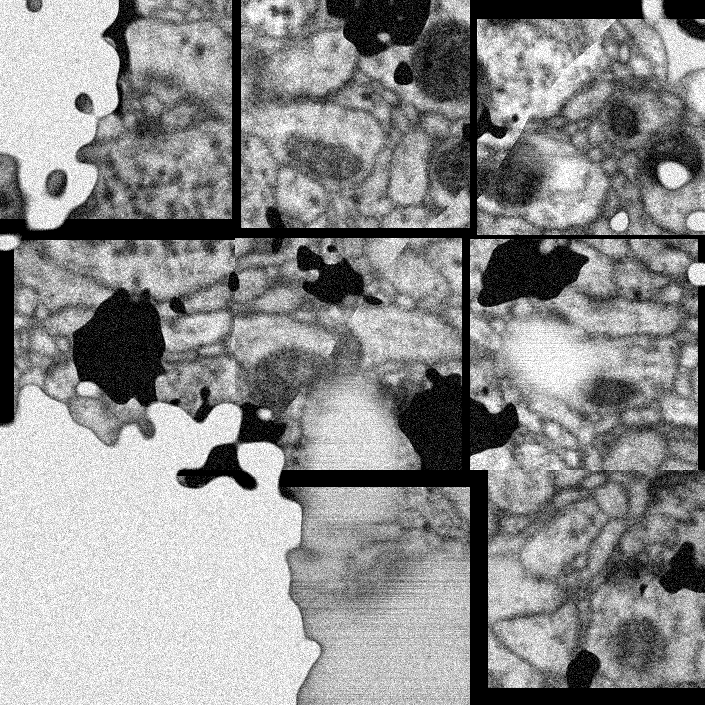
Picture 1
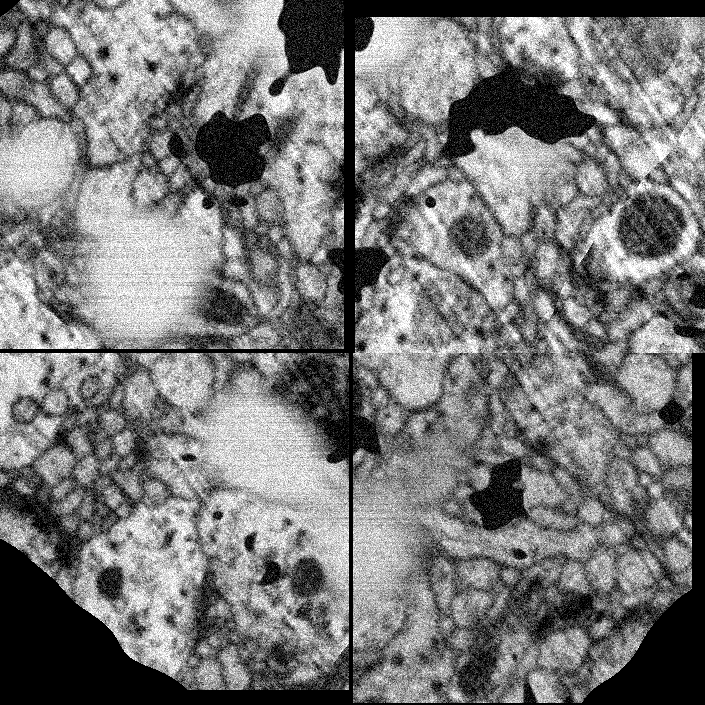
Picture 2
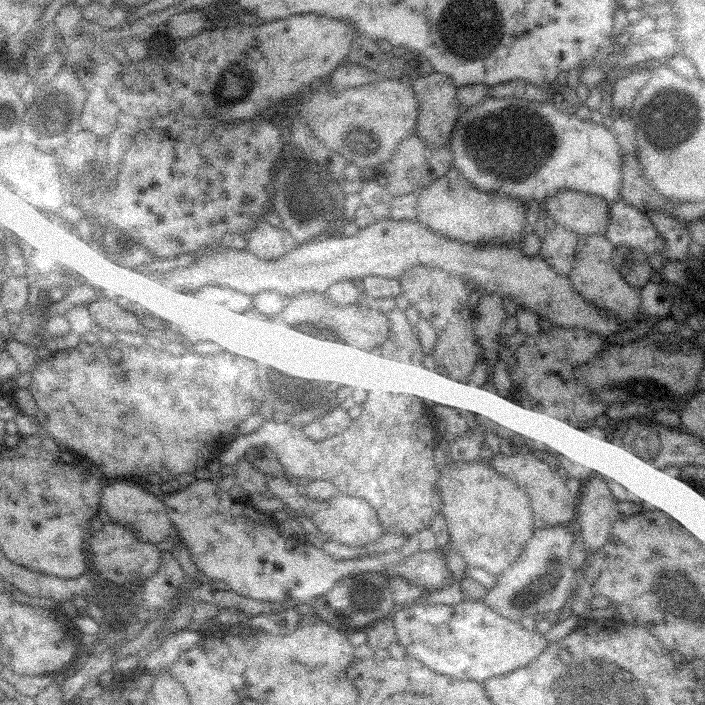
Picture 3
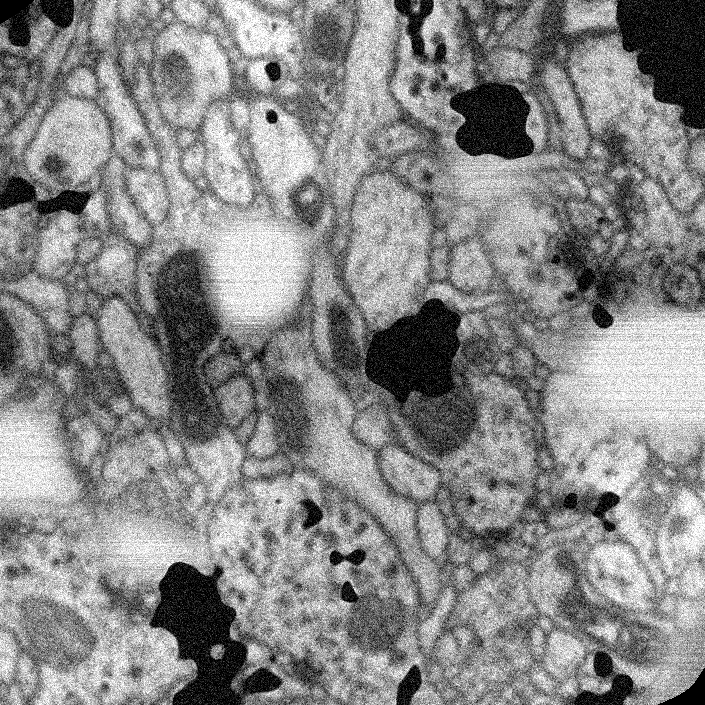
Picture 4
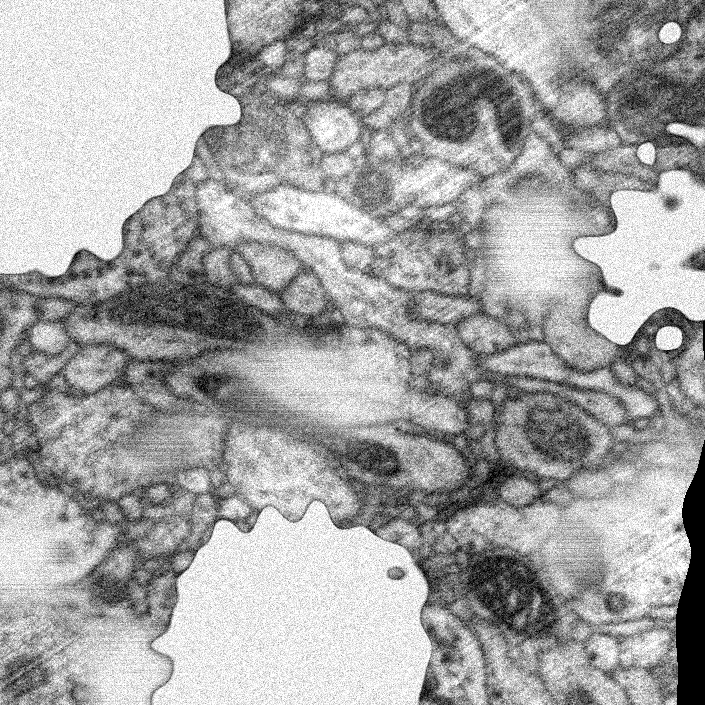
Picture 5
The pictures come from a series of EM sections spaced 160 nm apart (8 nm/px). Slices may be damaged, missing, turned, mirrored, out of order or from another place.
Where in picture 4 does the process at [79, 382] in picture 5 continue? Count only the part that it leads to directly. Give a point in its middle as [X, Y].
[407, 474]

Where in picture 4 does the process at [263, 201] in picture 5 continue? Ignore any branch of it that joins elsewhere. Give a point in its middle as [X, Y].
[135, 350]

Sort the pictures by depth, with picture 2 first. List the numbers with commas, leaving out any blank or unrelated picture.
2, 3, 1, 4, 5

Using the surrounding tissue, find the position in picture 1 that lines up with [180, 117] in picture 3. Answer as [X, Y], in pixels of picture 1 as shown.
[158, 129]

